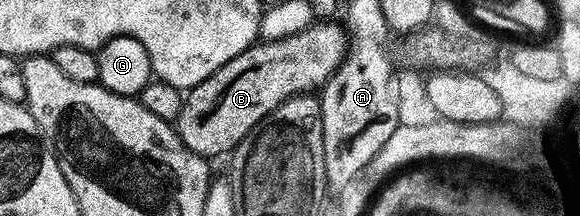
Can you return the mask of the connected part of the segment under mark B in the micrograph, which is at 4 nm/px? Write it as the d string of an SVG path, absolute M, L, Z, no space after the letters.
M334 20L314 22L306 29L284 39L255 42L248 50L230 59L216 73L185 93L180 114L174 121L178 136L190 150L207 160L213 159L213 156L229 155L276 106L290 100L292 96L321 89L343 62L348 47L349 39L345 27Z

